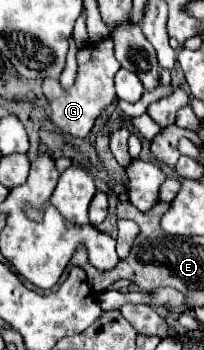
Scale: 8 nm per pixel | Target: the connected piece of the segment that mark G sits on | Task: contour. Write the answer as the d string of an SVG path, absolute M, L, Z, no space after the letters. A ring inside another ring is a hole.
M105 39L97 45L87 45L83 51L77 53L77 63L79 63L79 73L77 81L71 89L61 89L57 79L45 79L47 83L43 85L43 93L49 101L51 107L51 123L61 129L63 133L71 133L75 137L87 137L95 119L115 99L115 87L113 87L113 77L119 71L119 63L113 57L113 43L111 39Z

